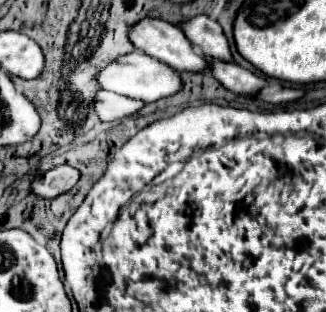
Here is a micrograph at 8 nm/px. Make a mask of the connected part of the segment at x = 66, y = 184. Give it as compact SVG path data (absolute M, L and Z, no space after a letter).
M56 166L42 174L42 178L34 176L30 182L30 194L38 198L56 198L58 194L70 190L78 182L80 174L72 166Z

